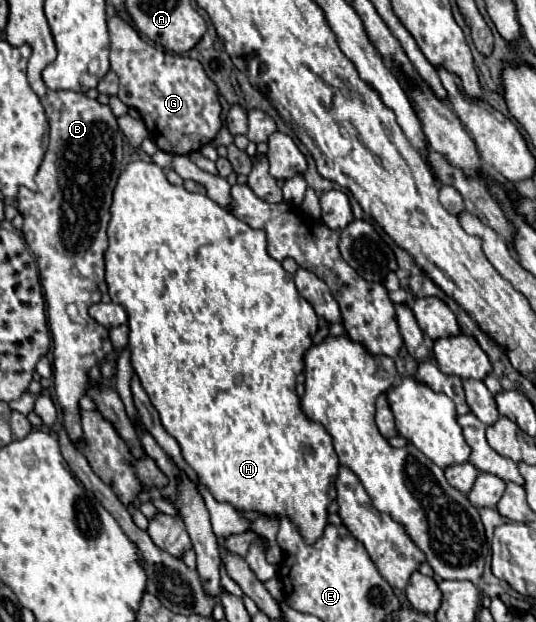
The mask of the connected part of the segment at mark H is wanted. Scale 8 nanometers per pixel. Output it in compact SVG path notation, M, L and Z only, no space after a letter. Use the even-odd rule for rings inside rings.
M130 162L118 178L112 200L112 220L108 224L110 246L106 250L106 282L108 294L116 304L128 308L128 348L132 354L132 366L138 374L152 406L158 410L164 430L174 436L180 444L182 458L198 474L200 484L216 498L232 504L240 512L258 512L266 516L288 516L300 530L306 544L314 544L328 524L328 504L336 500L336 476L338 476L338 456L332 448L332 438L322 424L308 420L300 408L300 398L296 394L296 376L304 370L304 354L312 346L312 336L318 330L318 316L314 308L300 298L292 276L282 268L278 260L272 260L266 252L264 230L254 230L242 220L236 220L230 210L218 206L204 194L186 192L184 186L172 186L166 174L154 162Z

